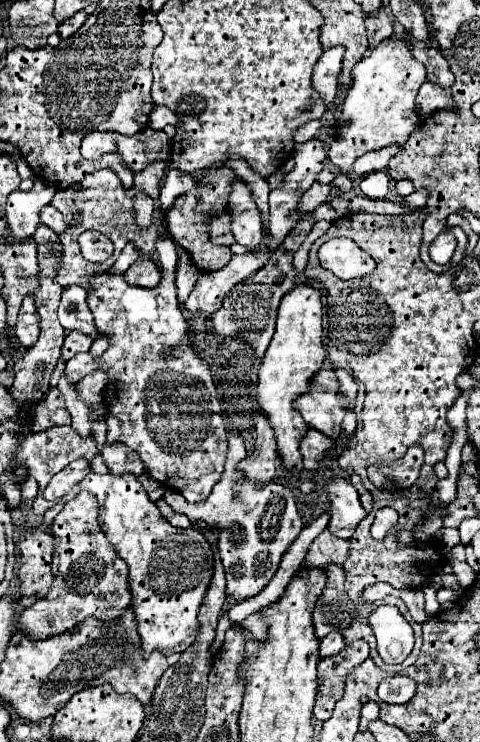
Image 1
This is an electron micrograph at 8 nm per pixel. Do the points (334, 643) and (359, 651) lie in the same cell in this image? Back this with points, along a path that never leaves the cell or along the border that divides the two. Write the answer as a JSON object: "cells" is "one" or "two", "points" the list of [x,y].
{"cells":"two","points":[[320,659],[334,657],[335,655],[337,655],[337,653],[341,652],[341,649],[343,649],[343,647],[345,647],[346,644]]}

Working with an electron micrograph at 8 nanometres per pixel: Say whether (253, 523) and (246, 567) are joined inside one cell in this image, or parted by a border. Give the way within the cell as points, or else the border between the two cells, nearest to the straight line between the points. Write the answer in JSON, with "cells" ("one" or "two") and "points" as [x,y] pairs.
{"cells":"one","points":[[253,545]]}

